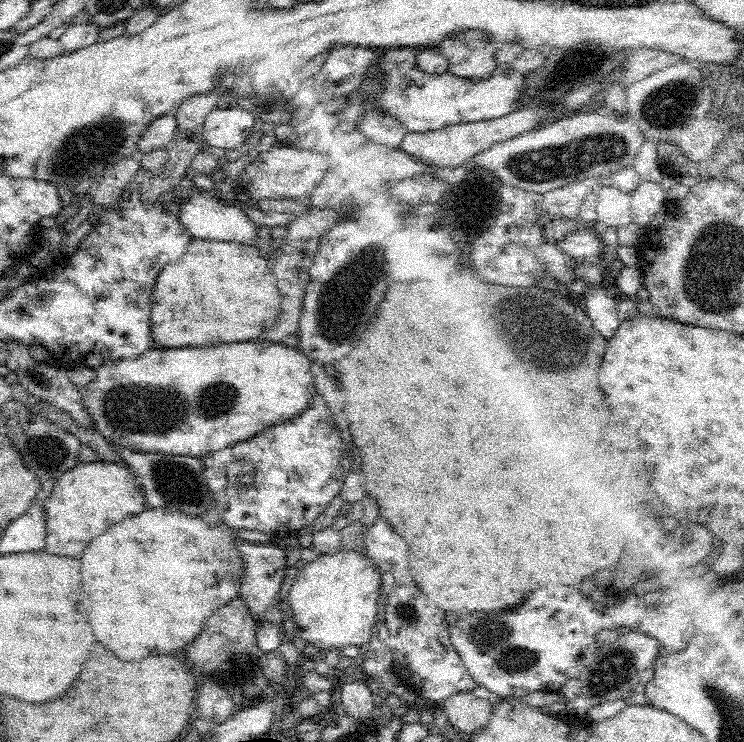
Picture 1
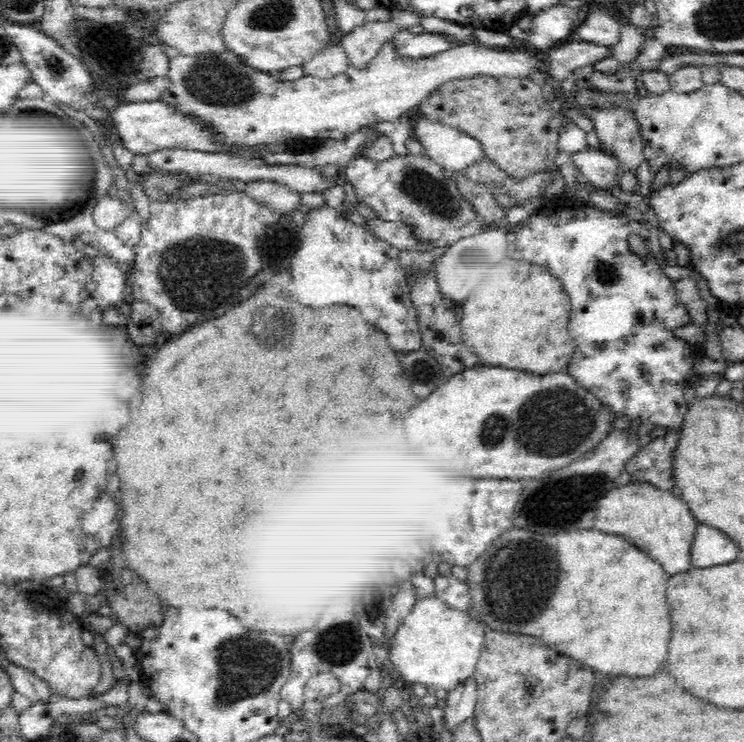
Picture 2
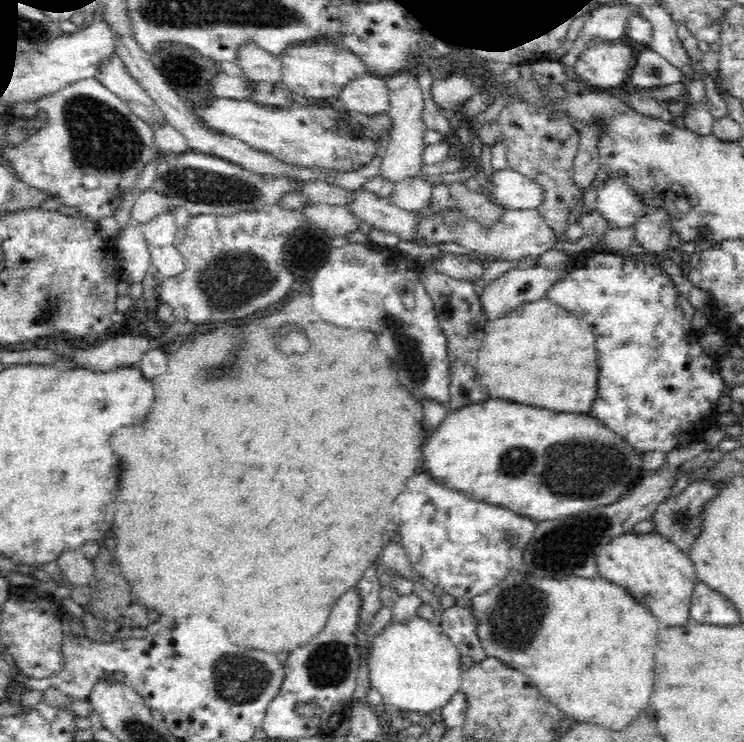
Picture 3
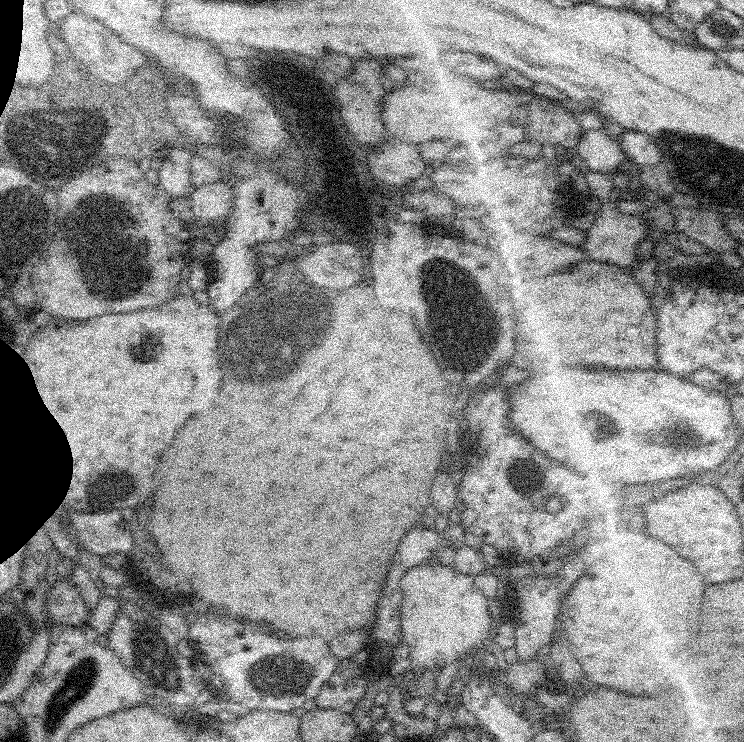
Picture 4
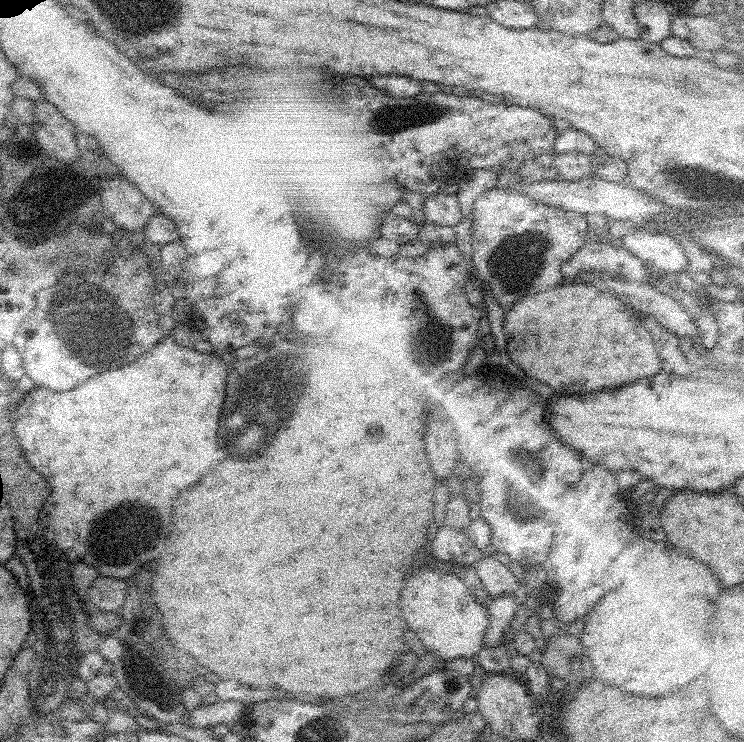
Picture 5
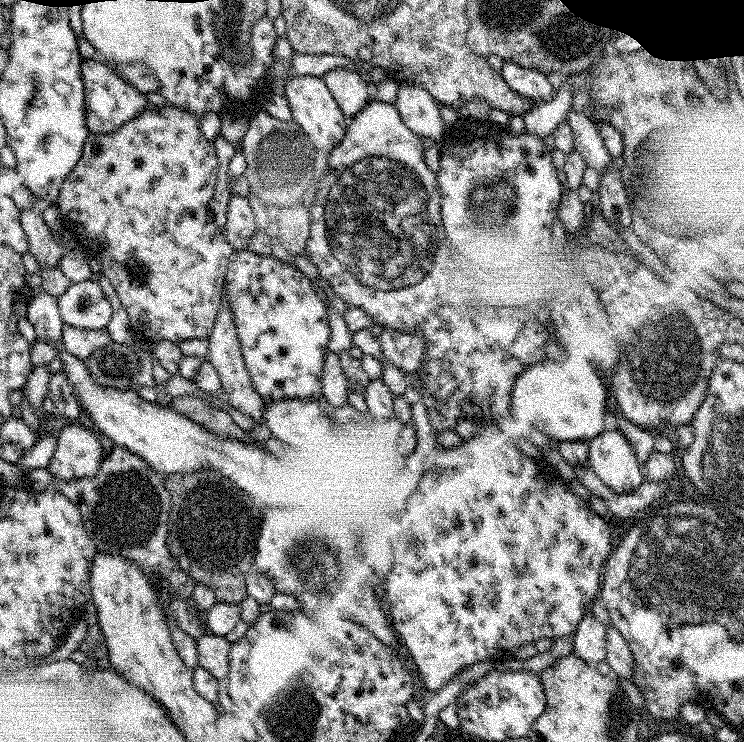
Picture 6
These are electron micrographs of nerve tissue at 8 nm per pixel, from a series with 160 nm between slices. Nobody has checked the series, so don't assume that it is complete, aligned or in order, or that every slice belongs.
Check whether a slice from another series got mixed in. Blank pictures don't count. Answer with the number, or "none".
6

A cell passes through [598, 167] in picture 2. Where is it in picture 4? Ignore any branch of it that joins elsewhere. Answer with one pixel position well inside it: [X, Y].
[639, 148]

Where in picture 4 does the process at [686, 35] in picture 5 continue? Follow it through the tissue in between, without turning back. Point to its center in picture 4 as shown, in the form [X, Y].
[722, 29]

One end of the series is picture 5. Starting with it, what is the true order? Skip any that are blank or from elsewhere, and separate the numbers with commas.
5, 4, 1, 3, 2

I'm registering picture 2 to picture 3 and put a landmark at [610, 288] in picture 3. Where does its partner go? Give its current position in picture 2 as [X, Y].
[583, 240]

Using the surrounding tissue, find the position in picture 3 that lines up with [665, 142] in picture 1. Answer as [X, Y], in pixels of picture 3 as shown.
[113, 164]

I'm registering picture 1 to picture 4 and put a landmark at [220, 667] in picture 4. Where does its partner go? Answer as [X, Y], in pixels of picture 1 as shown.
[563, 656]

